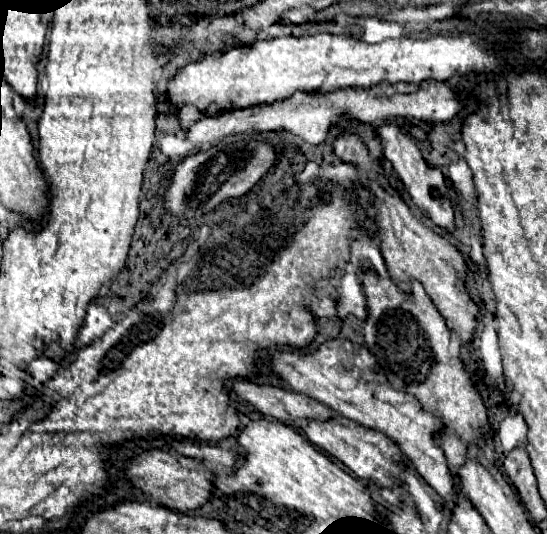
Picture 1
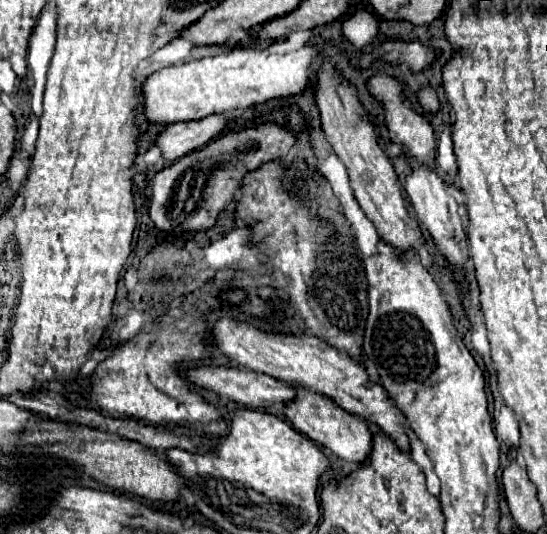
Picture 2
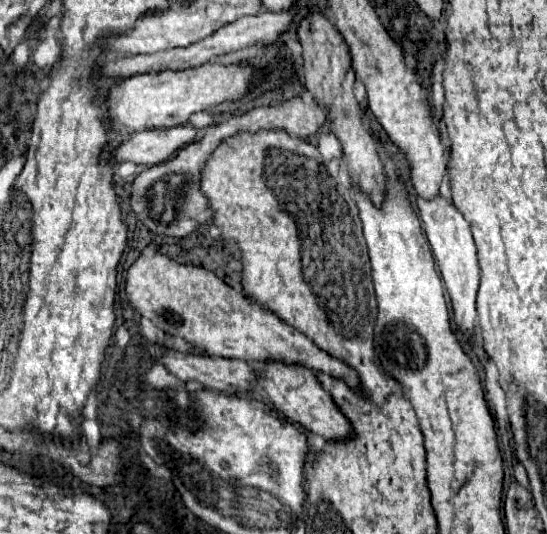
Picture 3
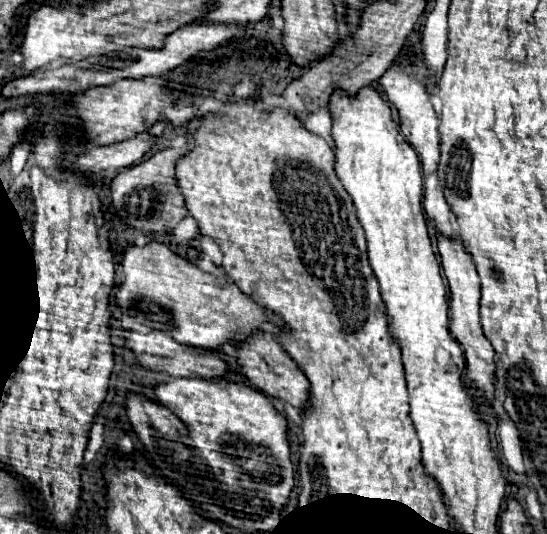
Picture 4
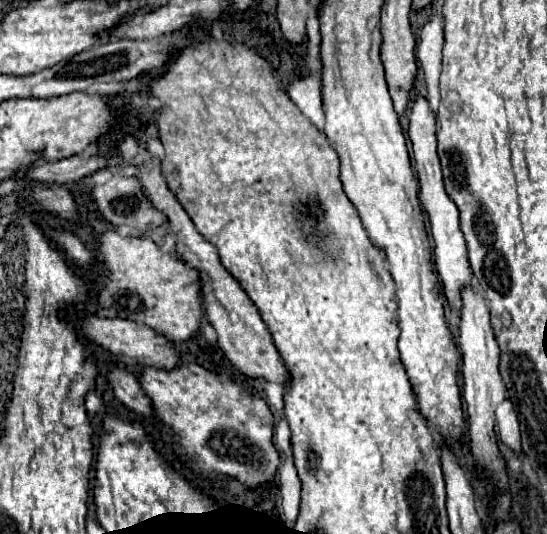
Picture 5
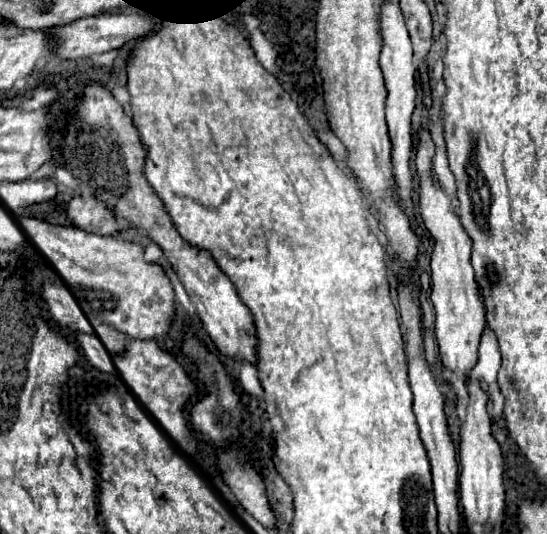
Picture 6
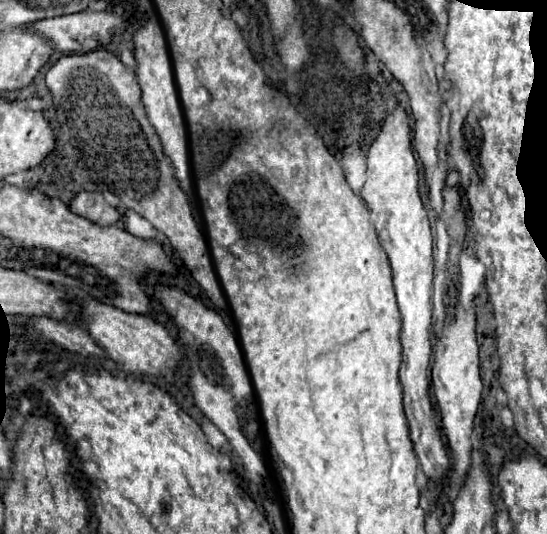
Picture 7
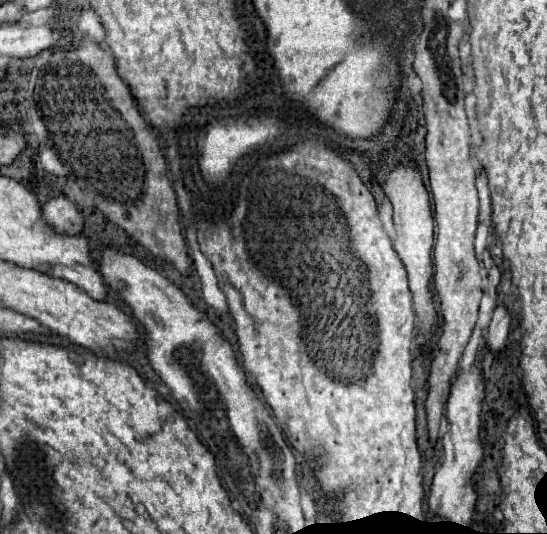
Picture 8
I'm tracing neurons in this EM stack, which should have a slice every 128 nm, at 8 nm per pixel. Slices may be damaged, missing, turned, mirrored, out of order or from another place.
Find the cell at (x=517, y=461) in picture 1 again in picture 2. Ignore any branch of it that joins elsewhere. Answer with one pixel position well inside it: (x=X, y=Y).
(x=524, y=503)

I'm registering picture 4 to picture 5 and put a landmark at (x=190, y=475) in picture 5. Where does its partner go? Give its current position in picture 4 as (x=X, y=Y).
(x=190, y=475)

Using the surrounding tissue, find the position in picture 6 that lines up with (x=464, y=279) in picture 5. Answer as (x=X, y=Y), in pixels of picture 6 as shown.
(x=459, y=283)

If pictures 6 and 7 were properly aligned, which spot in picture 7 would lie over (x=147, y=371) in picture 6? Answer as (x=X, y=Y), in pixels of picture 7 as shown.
(x=167, y=361)

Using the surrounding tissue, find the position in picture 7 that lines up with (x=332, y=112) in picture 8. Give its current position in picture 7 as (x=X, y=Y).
(x=320, y=115)

